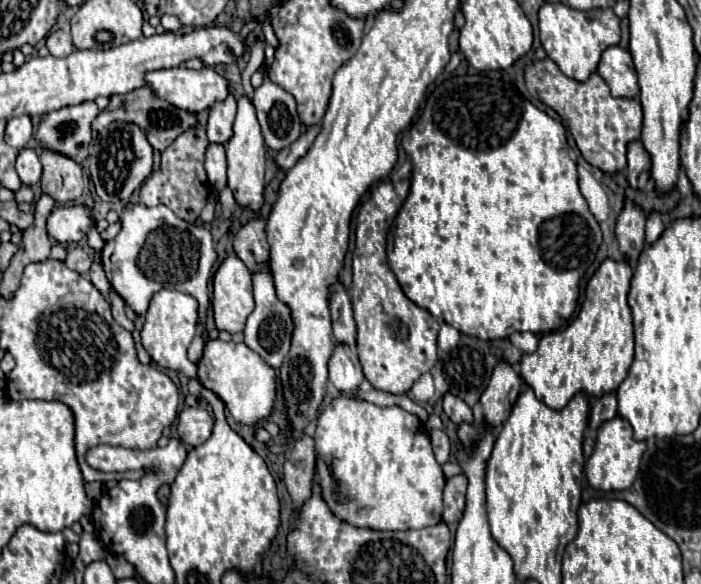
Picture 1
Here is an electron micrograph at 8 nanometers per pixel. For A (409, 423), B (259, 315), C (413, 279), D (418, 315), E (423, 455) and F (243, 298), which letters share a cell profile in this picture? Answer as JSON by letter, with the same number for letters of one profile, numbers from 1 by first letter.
{"A":1,"B":2,"C":3,"D":4,"E":1,"F":5}

